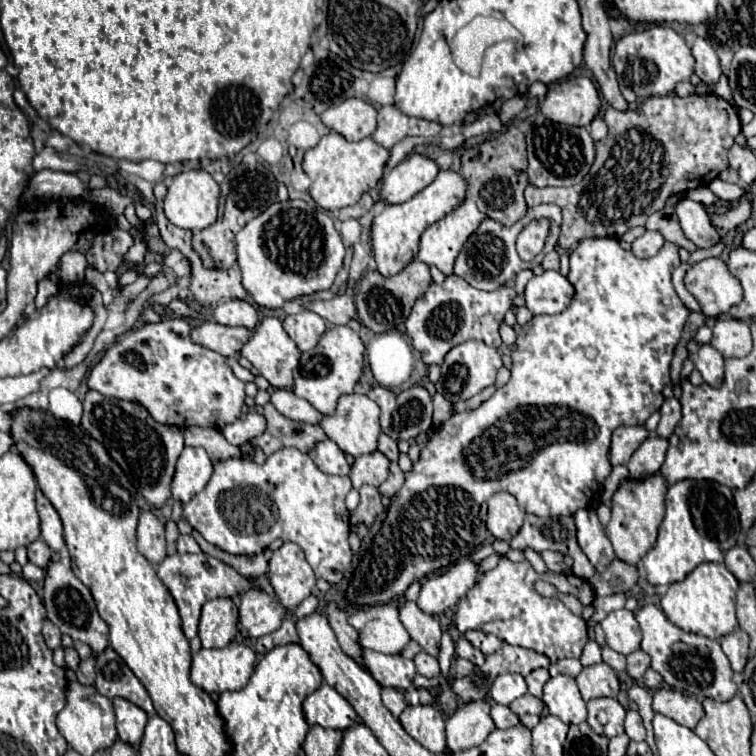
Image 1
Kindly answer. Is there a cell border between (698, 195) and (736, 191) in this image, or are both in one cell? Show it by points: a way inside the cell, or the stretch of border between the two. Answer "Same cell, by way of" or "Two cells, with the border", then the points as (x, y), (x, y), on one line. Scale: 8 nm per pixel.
Two cells, with the border (708, 185), (708, 187), (711, 189), (711, 192), (714, 192), (721, 200)

